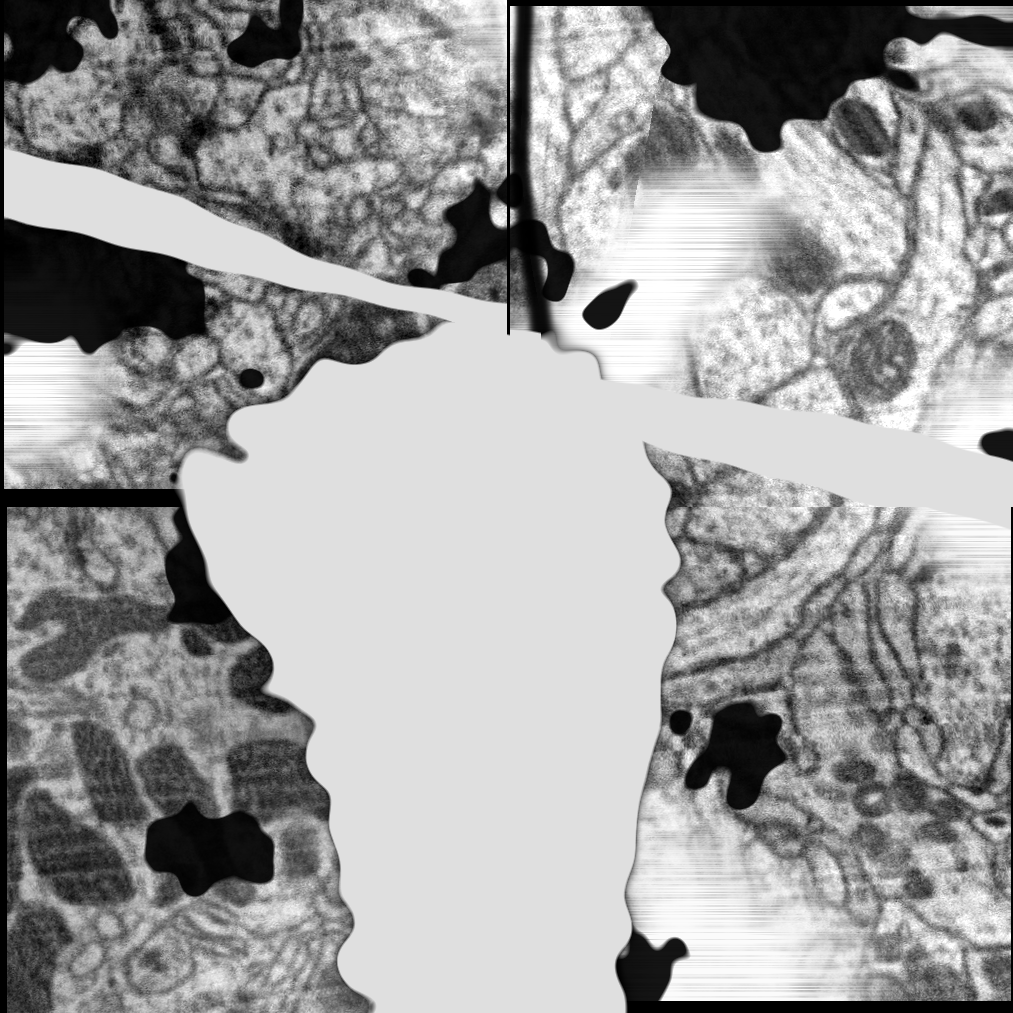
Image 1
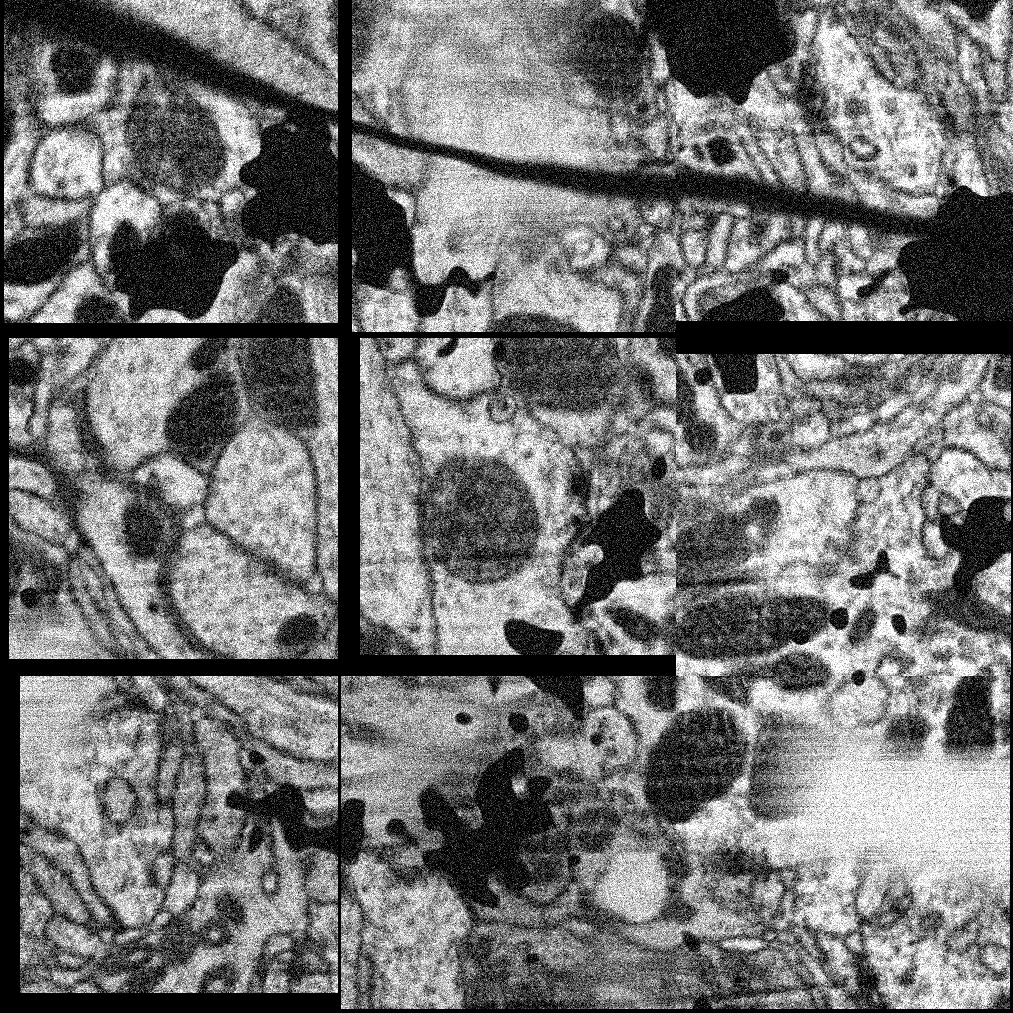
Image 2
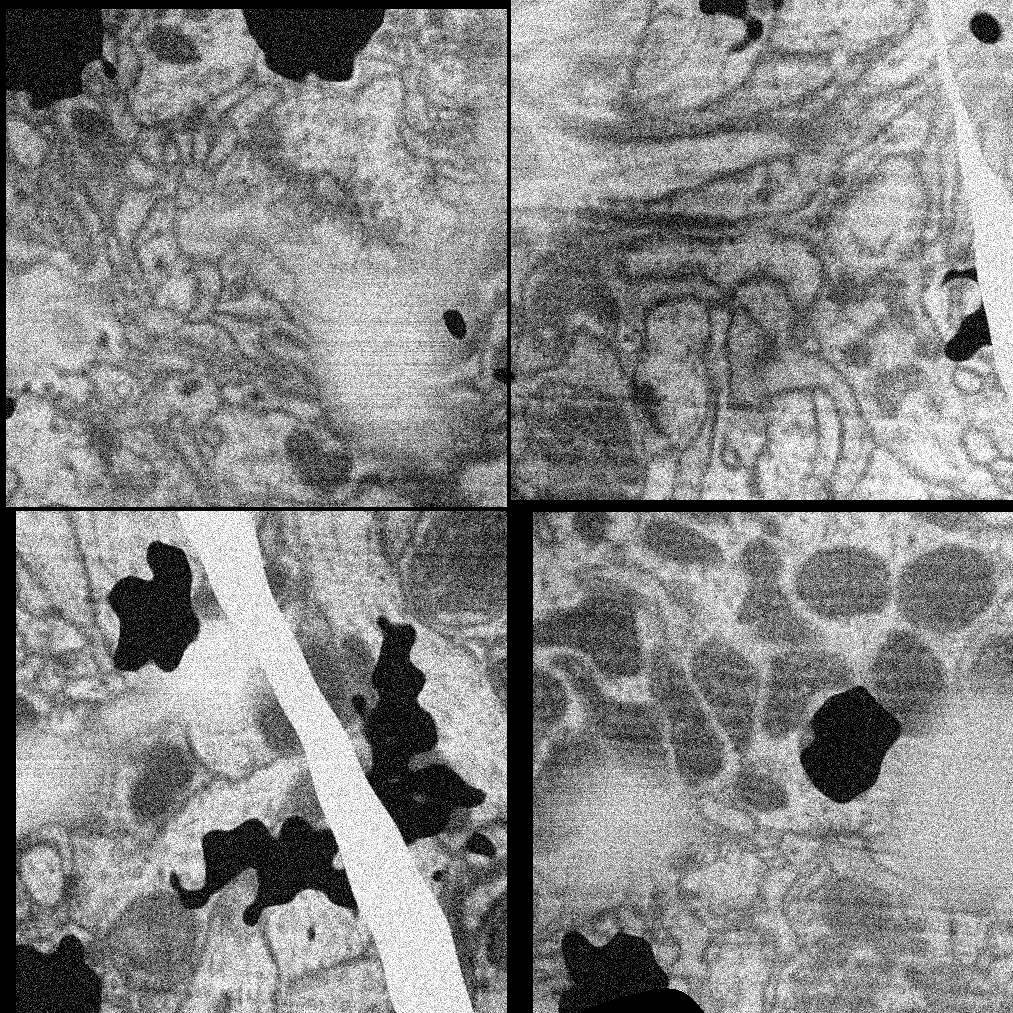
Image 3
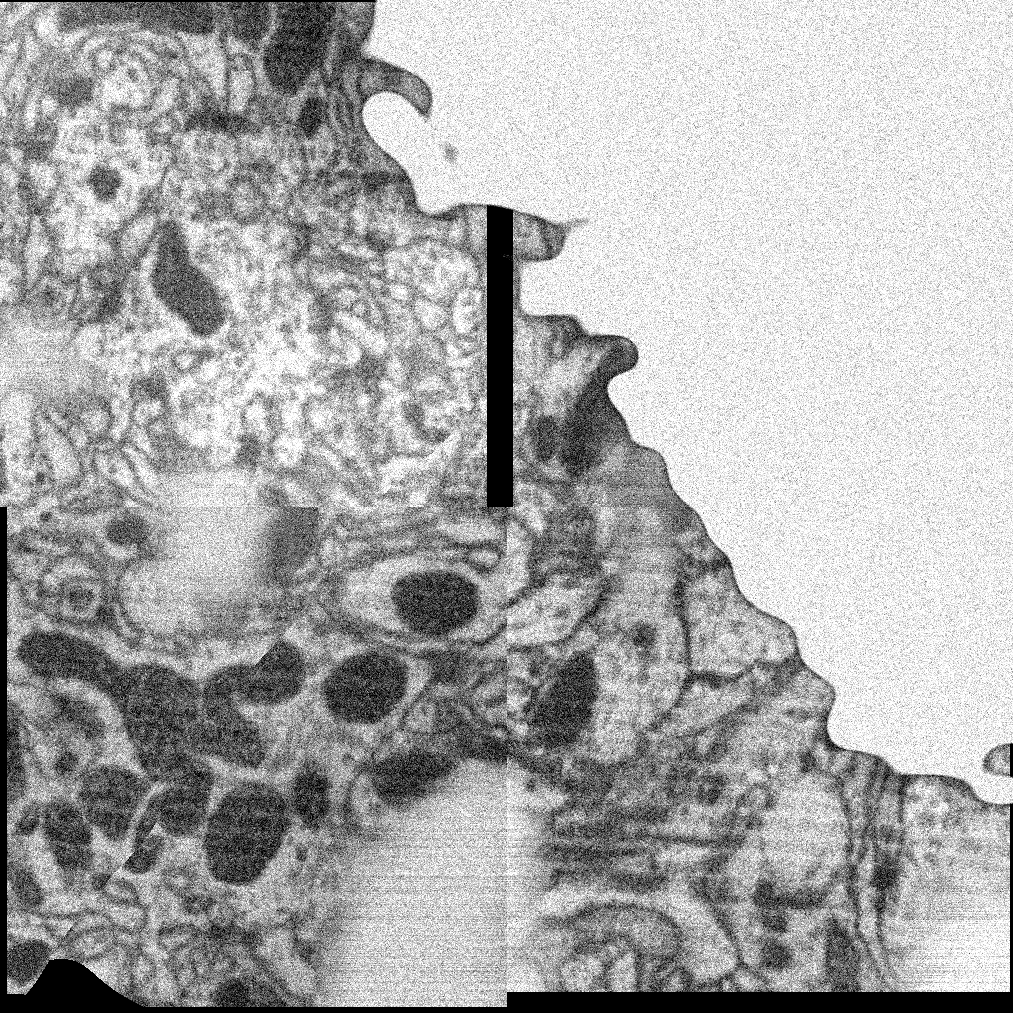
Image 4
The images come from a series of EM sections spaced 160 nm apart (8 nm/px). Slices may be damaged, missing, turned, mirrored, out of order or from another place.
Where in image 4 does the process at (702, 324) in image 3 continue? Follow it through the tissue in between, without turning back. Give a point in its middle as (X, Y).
(584, 975)

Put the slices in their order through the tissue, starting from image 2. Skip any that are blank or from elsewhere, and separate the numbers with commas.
2, 1, 3, 4

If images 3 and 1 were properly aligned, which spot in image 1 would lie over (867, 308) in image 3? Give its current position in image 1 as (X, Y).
(853, 774)

